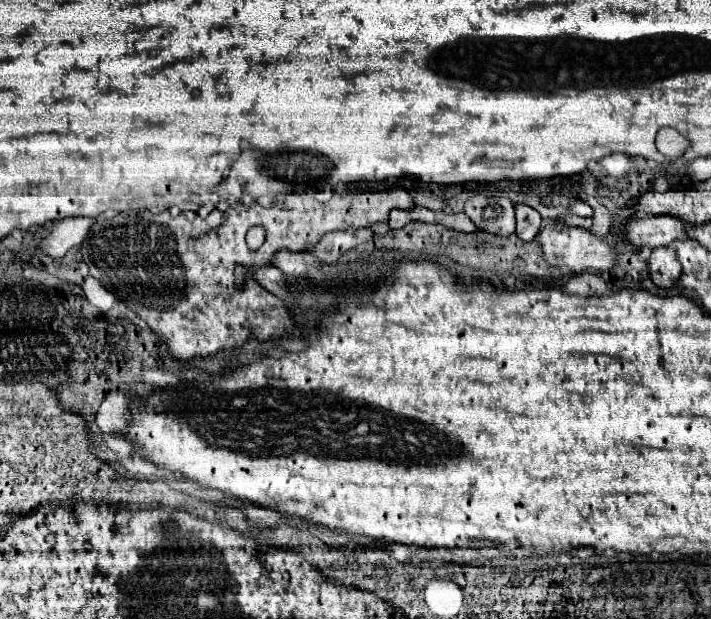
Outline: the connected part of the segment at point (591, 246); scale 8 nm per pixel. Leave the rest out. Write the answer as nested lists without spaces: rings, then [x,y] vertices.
[[[548,220],[548,224],[536,236],[536,240],[540,242],[542,256],[550,266],[568,266],[574,272],[586,272],[586,270],[602,272],[602,270],[608,270],[614,266],[614,254],[604,240],[600,240],[598,236],[594,236],[588,230],[568,226],[562,220]]]

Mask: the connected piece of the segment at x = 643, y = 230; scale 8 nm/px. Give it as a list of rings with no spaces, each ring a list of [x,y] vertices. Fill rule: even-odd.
[[[650,216],[630,222],[626,238],[636,246],[672,246],[676,240],[688,240],[688,224],[682,218],[672,216]]]

